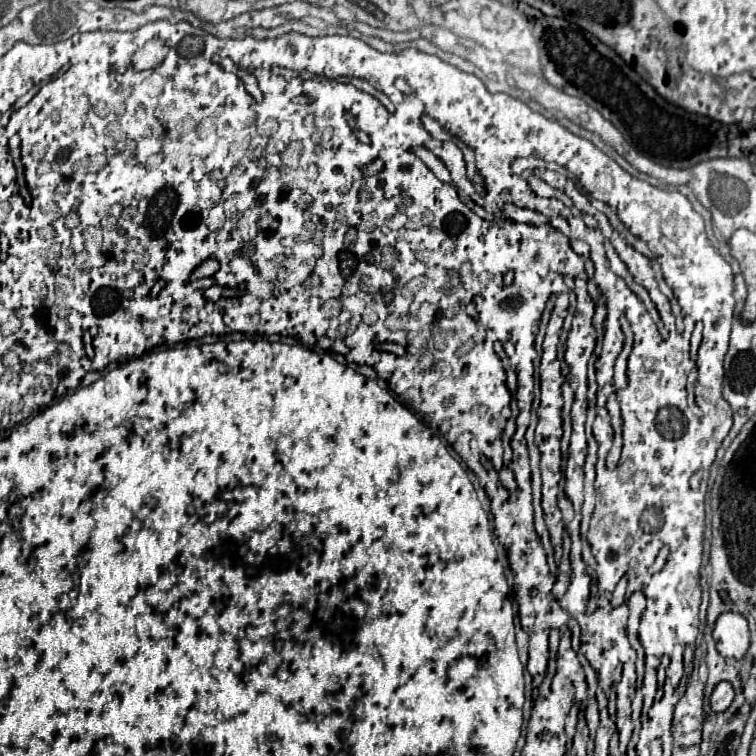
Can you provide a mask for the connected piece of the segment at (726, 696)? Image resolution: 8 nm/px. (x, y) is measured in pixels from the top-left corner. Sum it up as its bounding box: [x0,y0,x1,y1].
[710,682,734,712]

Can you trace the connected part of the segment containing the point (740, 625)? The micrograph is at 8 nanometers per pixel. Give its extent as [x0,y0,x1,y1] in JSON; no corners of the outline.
[714,612,750,658]

